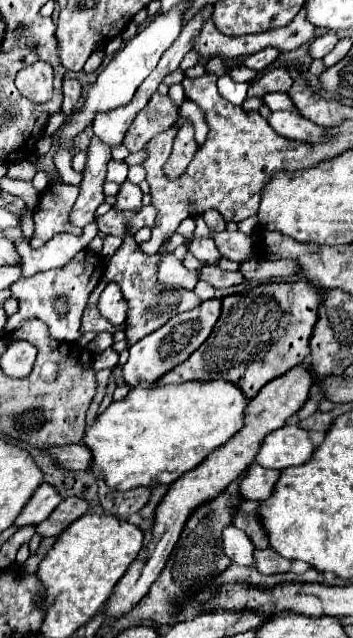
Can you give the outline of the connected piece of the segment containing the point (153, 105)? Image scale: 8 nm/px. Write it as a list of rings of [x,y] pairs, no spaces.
[[[154,94],[146,108],[138,112],[132,126],[124,136],[124,146],[130,152],[142,150],[156,134],[168,130],[178,120],[178,108],[170,102],[168,96]]]

